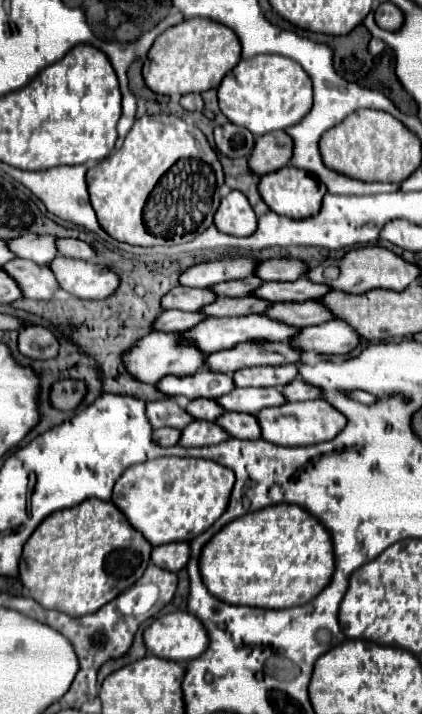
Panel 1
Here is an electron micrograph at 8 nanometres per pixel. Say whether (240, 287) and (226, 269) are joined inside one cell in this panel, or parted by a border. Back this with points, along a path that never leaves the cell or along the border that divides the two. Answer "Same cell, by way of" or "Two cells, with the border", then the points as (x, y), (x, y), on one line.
Two cells, with the border (210, 289), (211, 286), (220, 284), (221, 282), (228, 282), (248, 278), (249, 276), (254, 275)

